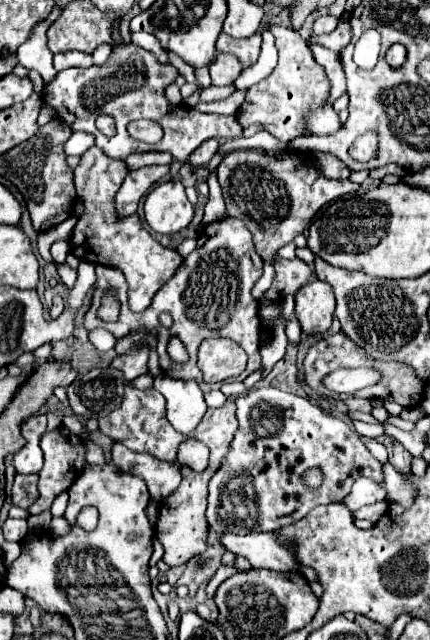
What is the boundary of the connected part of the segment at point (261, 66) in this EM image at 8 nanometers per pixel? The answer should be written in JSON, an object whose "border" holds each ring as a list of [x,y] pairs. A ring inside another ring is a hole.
{"border":[[[264,28],[262,30],[262,52],[260,52],[260,58],[256,64],[248,66],[242,70],[240,78],[234,82],[236,90],[246,90],[250,88],[252,84],[264,80],[276,66],[276,46],[274,46],[274,36]]]}

